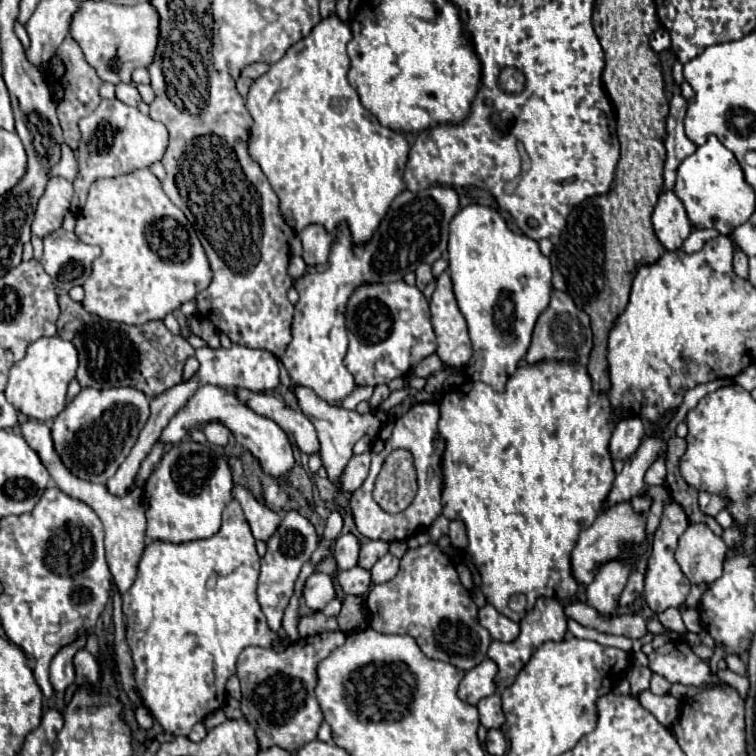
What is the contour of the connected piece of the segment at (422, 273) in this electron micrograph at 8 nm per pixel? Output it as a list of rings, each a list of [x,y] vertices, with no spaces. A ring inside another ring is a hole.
[[[419,265],[419,267],[417,267],[417,271],[415,271],[415,275],[417,275],[417,287],[419,287],[421,291],[425,289],[425,285],[427,285],[427,283],[431,283],[431,281],[433,281],[431,265]]]

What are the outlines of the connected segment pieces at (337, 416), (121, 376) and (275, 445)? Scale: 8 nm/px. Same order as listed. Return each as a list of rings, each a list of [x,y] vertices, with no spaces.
[[[297,385],[297,387],[289,387],[289,391],[295,395],[297,399],[297,405],[301,409],[301,413],[305,413],[305,417],[313,423],[315,431],[317,431],[317,437],[319,437],[319,455],[323,459],[323,467],[327,469],[329,473],[329,479],[337,485],[337,473],[341,473],[341,469],[345,469],[349,457],[353,455],[353,445],[363,437],[368,435],[371,438],[377,437],[377,433],[381,430],[381,427],[387,422],[386,415],[379,415],[379,409],[373,409],[365,415],[357,413],[357,411],[347,411],[343,407],[335,407],[335,405],[329,405],[327,401],[323,401],[313,389],[309,387],[303,387],[303,385]]]
[[[67,293],[59,295],[61,317],[57,321],[59,337],[71,341],[79,353],[77,379],[81,387],[135,387],[147,397],[157,397],[183,379],[183,365],[195,353],[185,337],[173,335],[163,321],[147,321],[143,325],[125,325],[105,321],[77,301],[71,301]]]
[[[215,385],[199,387],[199,391],[185,405],[185,409],[181,409],[163,429],[159,441],[163,441],[165,445],[179,443],[189,433],[191,427],[207,423],[207,421],[221,421],[223,425],[227,425],[229,431],[235,435],[235,439],[261,461],[261,467],[267,475],[277,479],[279,475],[287,475],[293,469],[295,459],[293,459],[293,449],[291,449],[291,441],[287,433],[275,421],[269,421],[267,417],[257,417],[257,413],[253,413],[251,409],[245,409],[245,405],[241,405],[237,397],[233,397],[233,393],[229,393],[223,387],[215,387]]]

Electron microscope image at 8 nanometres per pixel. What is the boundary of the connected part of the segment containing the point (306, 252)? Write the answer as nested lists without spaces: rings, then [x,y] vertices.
[[[307,225],[301,233],[299,239],[303,243],[303,259],[309,265],[315,263],[325,263],[329,257],[329,245],[331,245],[331,233],[323,225]]]

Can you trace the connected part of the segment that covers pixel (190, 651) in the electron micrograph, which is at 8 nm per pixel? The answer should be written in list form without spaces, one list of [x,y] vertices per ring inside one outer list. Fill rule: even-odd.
[[[235,499],[225,507],[223,525],[213,537],[187,543],[153,541],[145,547],[137,579],[123,595],[123,613],[137,691],[143,705],[165,731],[173,735],[189,735],[197,721],[203,721],[209,713],[223,707],[225,683],[235,675],[239,653],[249,645],[271,647],[271,641],[277,639],[277,633],[267,627],[265,615],[257,603],[257,577],[259,555],[249,525],[245,525],[241,505]]]

